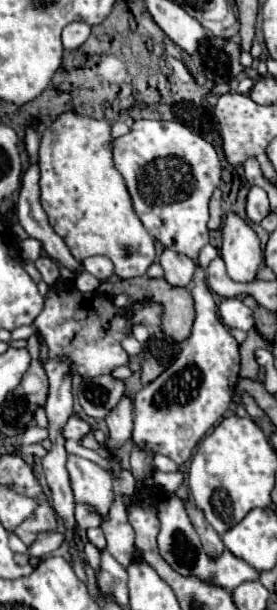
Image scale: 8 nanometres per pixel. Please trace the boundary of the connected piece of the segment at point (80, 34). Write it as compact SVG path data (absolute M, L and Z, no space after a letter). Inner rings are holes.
M73 21L69 23L63 33L61 33L61 39L63 39L63 47L65 49L77 49L79 45L83 45L87 41L91 33L91 27L87 23L79 23L79 21Z

